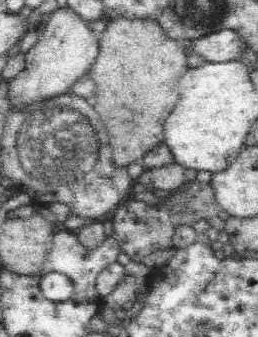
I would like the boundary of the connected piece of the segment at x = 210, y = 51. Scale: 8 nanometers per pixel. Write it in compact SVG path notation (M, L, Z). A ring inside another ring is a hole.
M231 29L212 32L192 41L192 52L201 54L207 62L227 62L241 58L242 37Z

